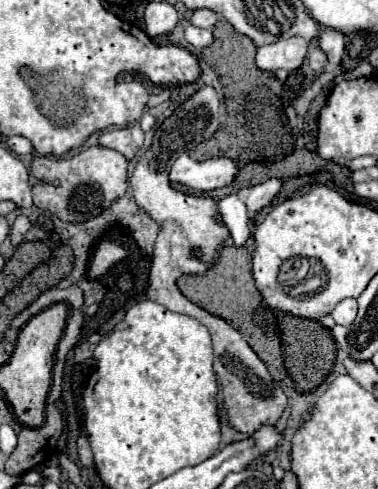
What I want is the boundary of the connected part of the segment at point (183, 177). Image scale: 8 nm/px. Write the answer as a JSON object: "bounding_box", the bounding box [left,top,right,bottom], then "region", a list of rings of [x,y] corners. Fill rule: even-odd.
{"bounding_box":[170,153,238,191],"region":[[[182,153],[178,161],[174,161],[174,167],[170,169],[170,181],[182,183],[198,191],[212,191],[230,185],[236,173],[238,167],[228,157],[194,161],[186,153]]]}

